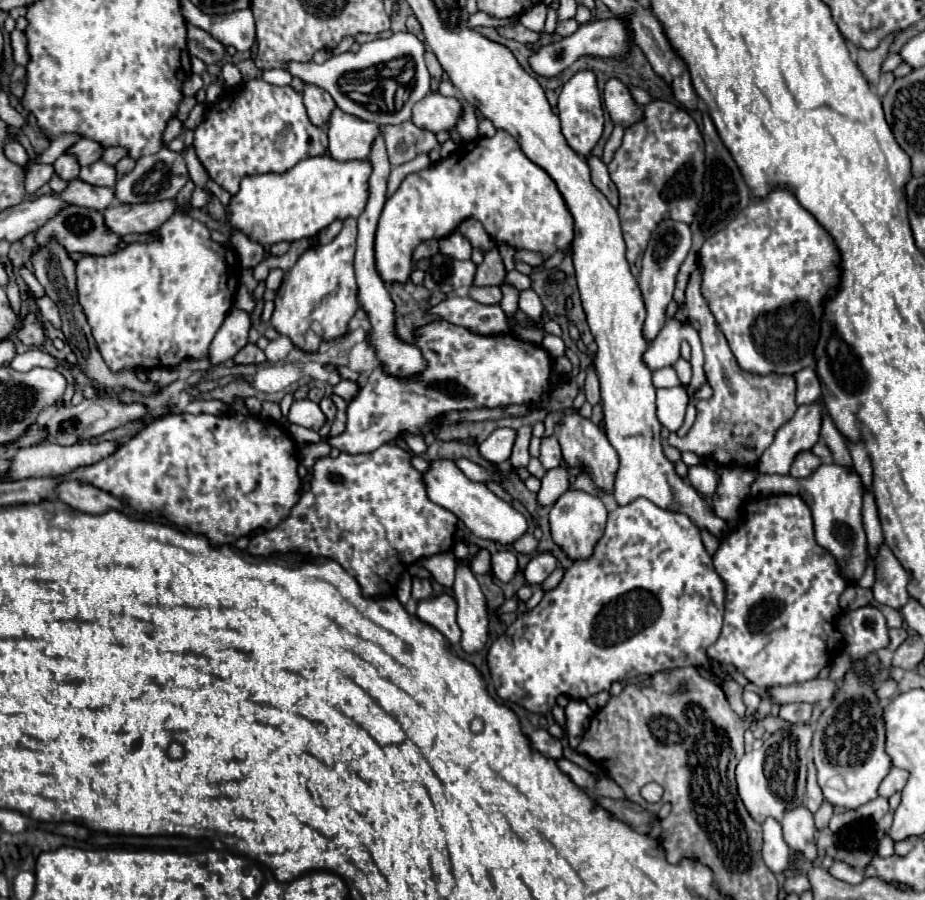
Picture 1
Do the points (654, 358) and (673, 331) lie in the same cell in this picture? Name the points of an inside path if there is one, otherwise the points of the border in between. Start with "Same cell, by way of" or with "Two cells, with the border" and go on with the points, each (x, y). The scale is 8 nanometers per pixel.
Same cell, by way of (661, 354)

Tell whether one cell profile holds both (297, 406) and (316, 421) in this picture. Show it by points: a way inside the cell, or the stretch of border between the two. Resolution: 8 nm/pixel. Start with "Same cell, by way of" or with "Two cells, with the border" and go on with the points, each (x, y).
Same cell, by way of (307, 420)

